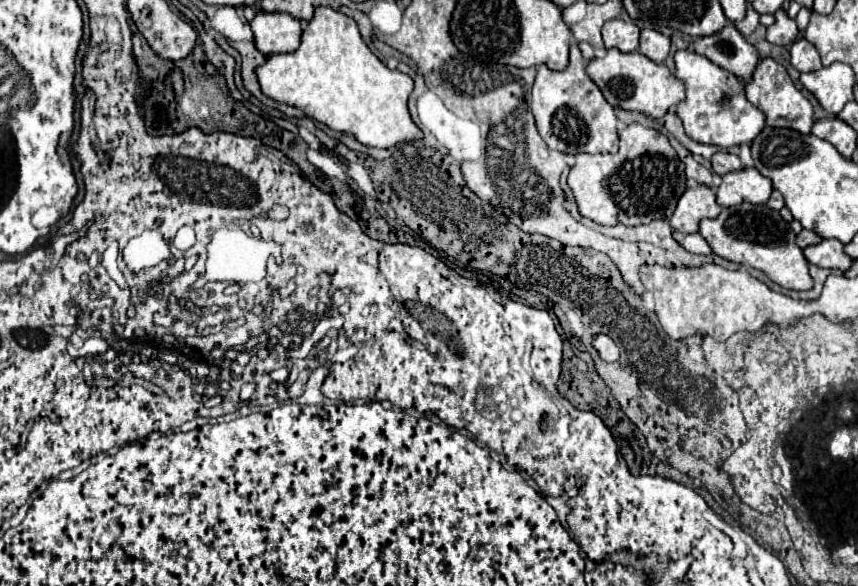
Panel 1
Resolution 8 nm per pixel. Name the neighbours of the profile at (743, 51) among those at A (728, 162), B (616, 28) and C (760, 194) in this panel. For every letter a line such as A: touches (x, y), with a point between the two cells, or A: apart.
A: apart
B: apart
C: apart

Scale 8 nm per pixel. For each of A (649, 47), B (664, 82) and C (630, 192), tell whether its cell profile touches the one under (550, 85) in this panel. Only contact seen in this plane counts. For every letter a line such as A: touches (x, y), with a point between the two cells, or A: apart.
A: apart
B: touches (598, 88)
C: touches (608, 152)

